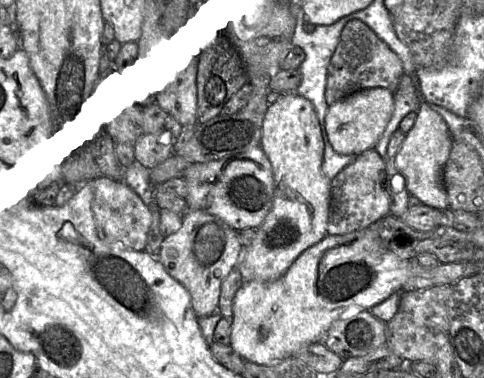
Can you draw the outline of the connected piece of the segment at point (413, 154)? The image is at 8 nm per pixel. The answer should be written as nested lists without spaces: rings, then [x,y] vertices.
[[[421,105],[414,125],[405,134],[404,141],[394,156],[395,165],[404,177],[409,194],[416,197],[420,204],[439,210],[448,208],[448,195],[442,175],[452,143],[453,138],[444,119],[431,107]]]

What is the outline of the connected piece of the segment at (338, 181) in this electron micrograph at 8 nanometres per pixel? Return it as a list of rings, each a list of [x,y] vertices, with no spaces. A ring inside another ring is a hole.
[[[374,148],[357,155],[352,164],[346,166],[331,180],[330,186],[328,235],[344,235],[361,230],[390,214],[385,163]]]

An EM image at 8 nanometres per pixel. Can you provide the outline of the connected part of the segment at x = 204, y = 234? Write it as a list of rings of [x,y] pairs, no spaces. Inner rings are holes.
[[[190,210],[182,216],[181,227],[163,237],[158,260],[166,272],[189,292],[193,311],[200,318],[217,309],[221,284],[237,266],[241,249],[237,230],[203,210]]]

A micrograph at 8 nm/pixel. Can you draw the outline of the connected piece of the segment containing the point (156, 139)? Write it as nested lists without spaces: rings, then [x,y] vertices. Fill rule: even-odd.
[[[162,129],[157,133],[144,134],[134,145],[135,160],[148,169],[165,161],[173,151],[173,139],[170,131]]]

